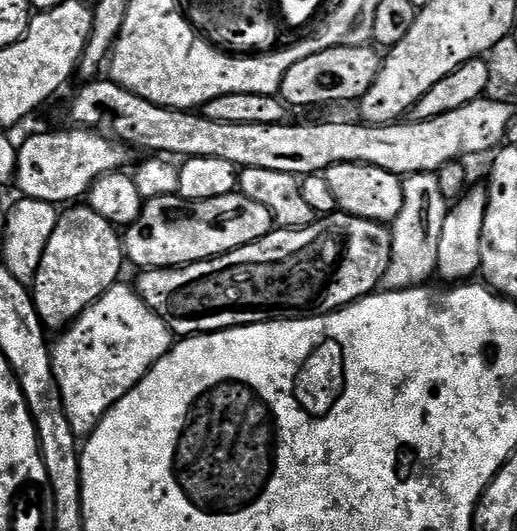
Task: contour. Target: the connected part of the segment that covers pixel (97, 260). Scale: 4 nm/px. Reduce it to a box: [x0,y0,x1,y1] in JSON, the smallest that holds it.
[30,204,126,332]

